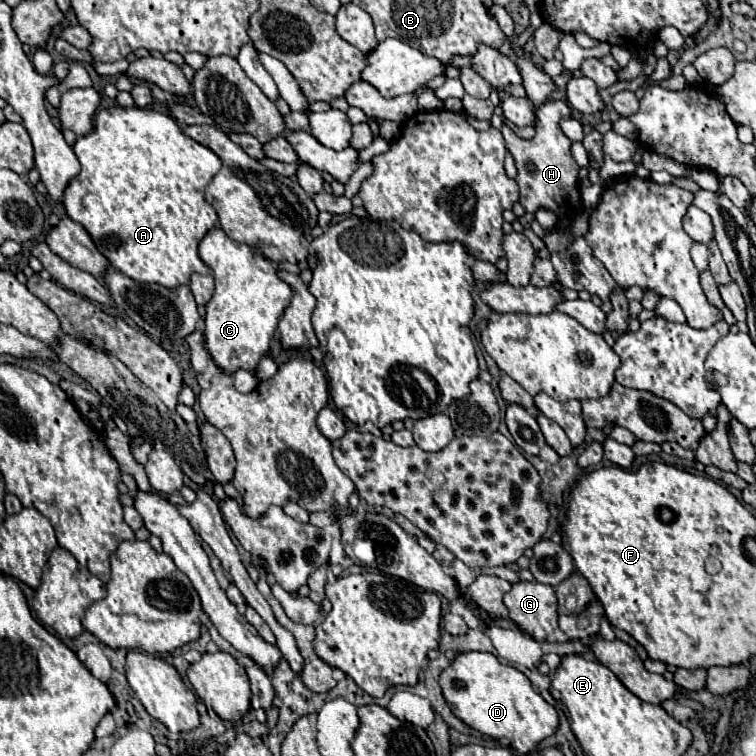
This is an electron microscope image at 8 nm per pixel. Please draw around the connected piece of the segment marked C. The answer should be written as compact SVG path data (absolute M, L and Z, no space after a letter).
M213 227L201 239L199 257L211 267L215 277L215 293L207 303L205 315L205 347L225 373L231 375L237 369L253 371L267 353L293 291L277 277L275 265L261 251L229 239L221 227Z

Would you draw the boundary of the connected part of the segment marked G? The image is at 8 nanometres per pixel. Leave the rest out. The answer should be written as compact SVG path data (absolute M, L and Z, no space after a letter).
M519 581L505 593L503 603L509 609L509 619L539 643L557 629L557 597L551 585Z

